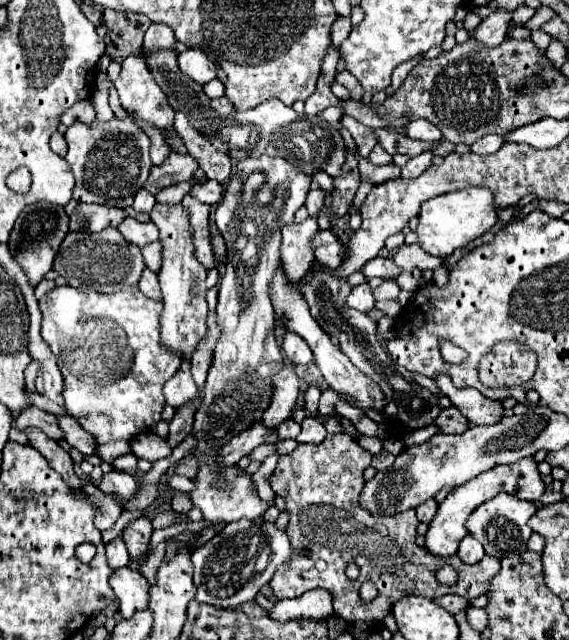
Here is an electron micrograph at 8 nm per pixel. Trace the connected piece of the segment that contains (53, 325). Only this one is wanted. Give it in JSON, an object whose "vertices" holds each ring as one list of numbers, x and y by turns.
{"vertices":[[64,285,54,287,48,295,44,295,44,299,40,299,40,311,42,339,56,355,64,377,66,411,80,423,82,429,94,435,98,457,106,463,112,463,116,457,130,451,130,439,134,435,154,429,154,425,160,421,160,413,166,403,162,387,180,367,180,357,164,351,160,345,162,301,144,297,138,287,104,295]]}

